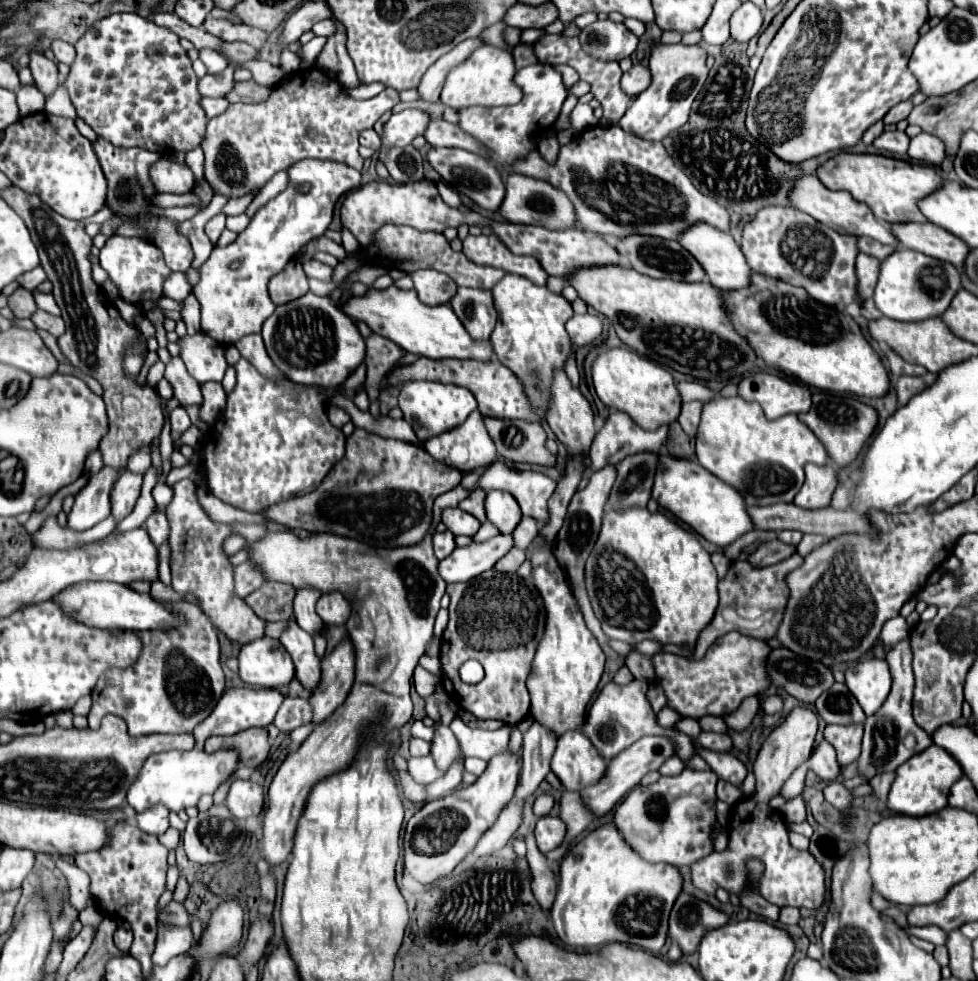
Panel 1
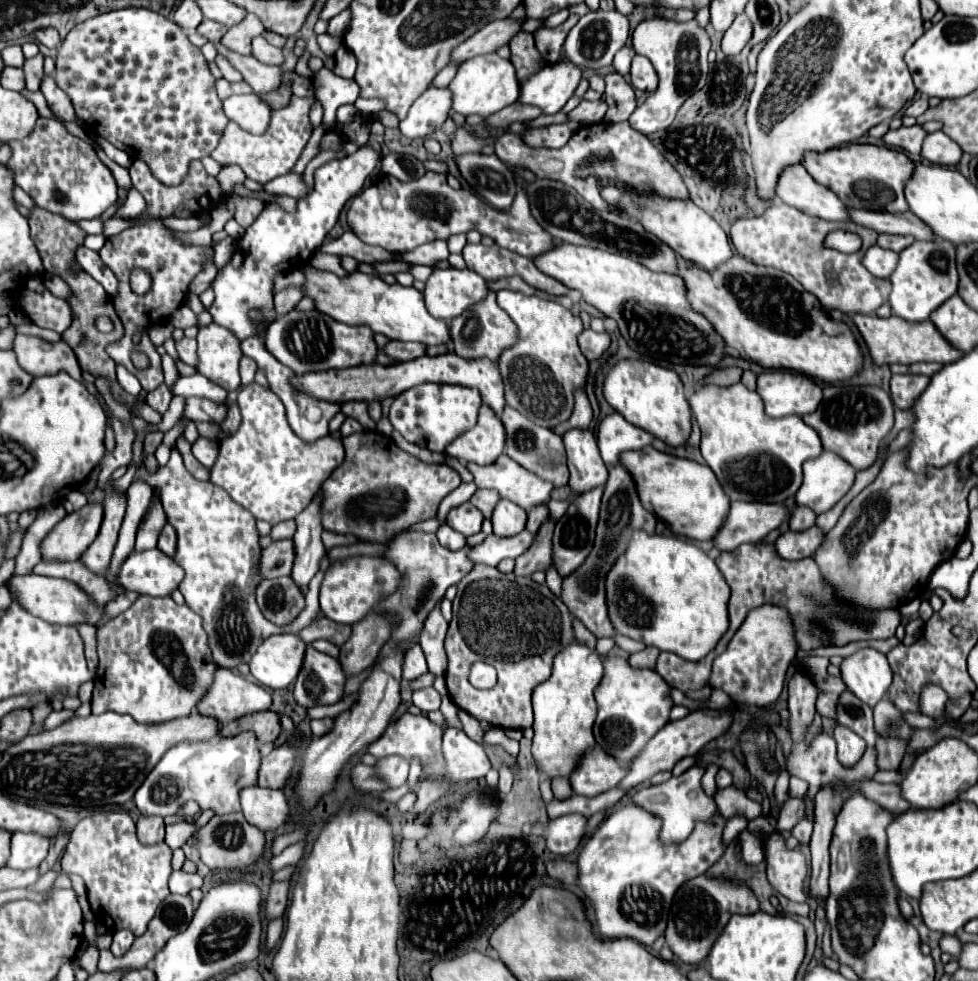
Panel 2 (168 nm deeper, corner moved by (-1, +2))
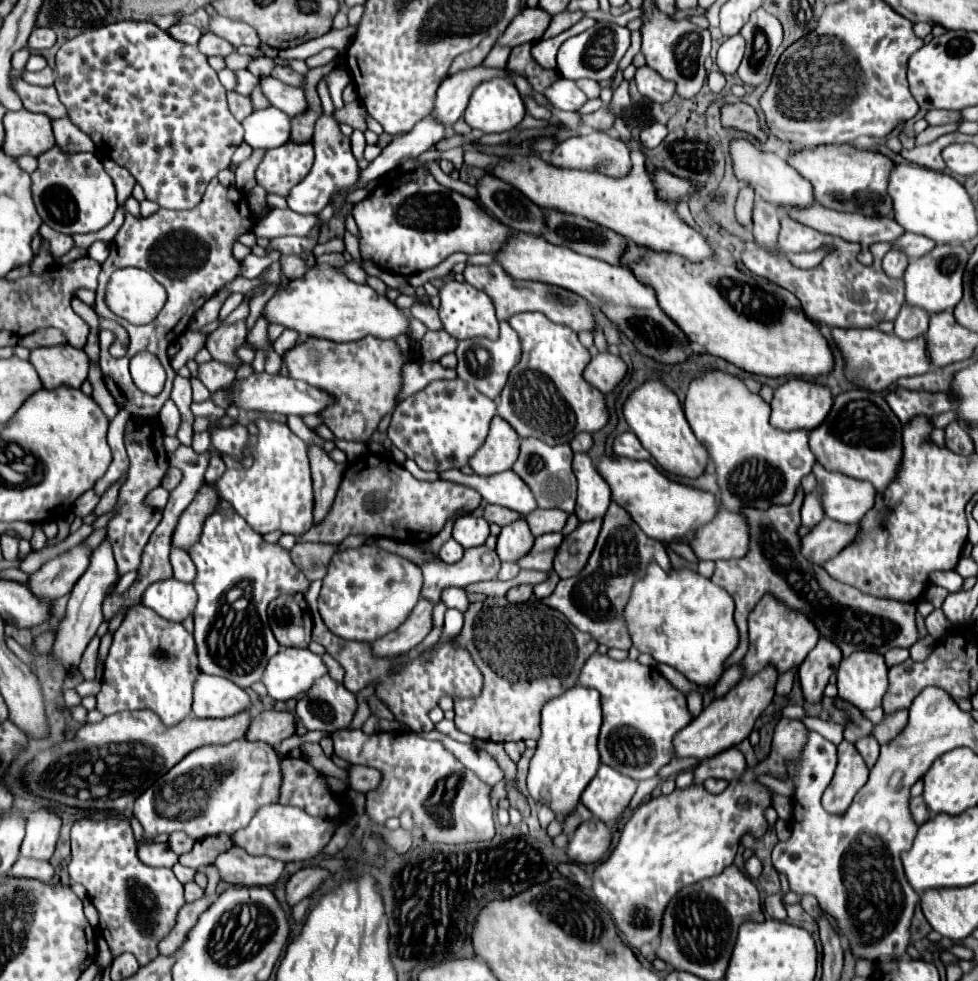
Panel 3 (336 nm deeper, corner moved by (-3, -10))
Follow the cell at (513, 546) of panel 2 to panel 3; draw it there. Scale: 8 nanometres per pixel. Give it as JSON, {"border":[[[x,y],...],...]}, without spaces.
{"border":[[[544,534],[538,536],[534,542],[534,548],[518,560],[520,568],[528,568],[528,570],[542,570],[542,572],[550,572],[552,570],[552,560],[556,554],[556,548],[562,542],[562,534]]]}

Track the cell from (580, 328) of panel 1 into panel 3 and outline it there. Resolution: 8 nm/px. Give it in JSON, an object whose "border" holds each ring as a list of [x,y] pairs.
{"border":[[[598,354],[584,370],[584,380],[594,384],[602,394],[610,394],[626,376],[628,366],[620,356],[614,354]]]}

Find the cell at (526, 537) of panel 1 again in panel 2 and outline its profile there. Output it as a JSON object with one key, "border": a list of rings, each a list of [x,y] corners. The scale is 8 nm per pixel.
{"border":[[[538,506],[538,508],[532,508],[532,510],[528,512],[526,530],[536,534],[536,532],[538,532],[538,528],[540,528],[540,524],[546,520],[546,516],[548,516],[548,508],[546,508],[546,506]]]}

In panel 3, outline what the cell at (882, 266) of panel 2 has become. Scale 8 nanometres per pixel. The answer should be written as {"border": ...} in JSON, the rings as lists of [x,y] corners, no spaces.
{"border":[[[892,248],[884,260],[882,260],[882,268],[888,276],[892,278],[902,278],[904,276],[904,268],[908,268],[910,258],[904,256],[904,252],[896,252],[896,248]]]}

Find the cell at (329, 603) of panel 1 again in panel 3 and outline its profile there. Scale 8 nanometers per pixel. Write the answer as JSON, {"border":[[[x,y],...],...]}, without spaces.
{"border":[[[360,546],[336,552],[328,564],[328,572],[322,580],[322,590],[318,598],[318,610],[336,636],[344,640],[374,642],[388,632],[394,632],[406,618],[408,612],[420,600],[422,588],[420,566],[390,554],[380,546]]]}

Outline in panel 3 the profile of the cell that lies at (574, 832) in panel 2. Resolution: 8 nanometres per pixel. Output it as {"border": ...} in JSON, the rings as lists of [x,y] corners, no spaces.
{"border":[[[598,818],[582,822],[570,840],[566,852],[578,864],[592,864],[602,860],[612,844],[612,830]]]}

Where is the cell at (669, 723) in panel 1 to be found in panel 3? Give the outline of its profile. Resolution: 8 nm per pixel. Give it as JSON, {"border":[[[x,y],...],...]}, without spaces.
{"border":[[[692,690],[686,698],[688,698],[688,710],[696,718],[700,714],[700,710],[702,710],[702,694],[698,694],[696,690]]]}

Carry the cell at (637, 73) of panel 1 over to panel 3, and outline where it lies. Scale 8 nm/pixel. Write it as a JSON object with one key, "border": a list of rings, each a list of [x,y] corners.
{"border":[[[648,66],[638,68],[636,84],[638,84],[638,90],[640,90],[642,96],[646,96],[646,98],[650,98],[652,102],[658,102],[658,104],[668,102],[676,92],[672,82],[664,80],[656,70],[652,70]]]}

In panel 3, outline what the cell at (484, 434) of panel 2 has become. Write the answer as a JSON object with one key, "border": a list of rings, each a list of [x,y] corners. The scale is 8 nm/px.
{"border":[[[500,416],[492,418],[490,432],[482,448],[470,458],[470,466],[480,476],[492,476],[510,470],[520,454],[520,436]]]}

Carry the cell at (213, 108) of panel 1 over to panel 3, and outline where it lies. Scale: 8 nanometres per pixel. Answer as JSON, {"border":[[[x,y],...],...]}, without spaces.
{"border":[[[278,108],[252,112],[244,122],[244,142],[252,148],[276,148],[290,138],[290,118]]]}

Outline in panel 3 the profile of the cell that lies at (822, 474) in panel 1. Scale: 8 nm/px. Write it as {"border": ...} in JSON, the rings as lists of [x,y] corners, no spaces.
{"border":[[[814,464],[812,472],[824,484],[822,504],[828,518],[844,524],[858,524],[864,518],[864,512],[872,508],[876,498],[872,484],[838,472],[828,472],[822,464]]]}

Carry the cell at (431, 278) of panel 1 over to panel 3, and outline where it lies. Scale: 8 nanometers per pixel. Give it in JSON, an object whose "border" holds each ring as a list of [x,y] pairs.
{"border":[[[450,280],[440,288],[440,318],[444,322],[444,330],[458,340],[466,340],[472,336],[484,336],[490,340],[498,340],[498,320],[494,314],[494,304],[486,292],[472,288],[466,282]]]}

